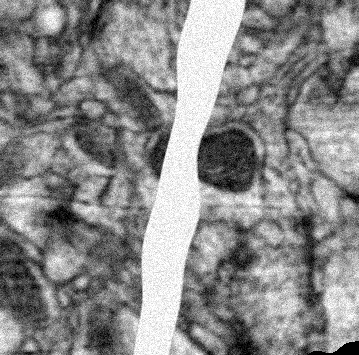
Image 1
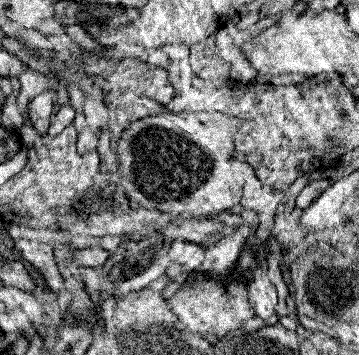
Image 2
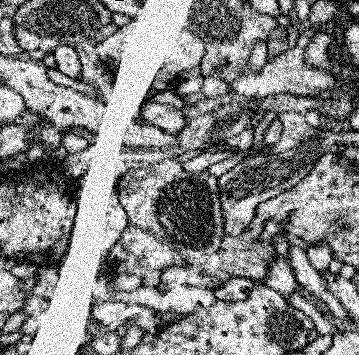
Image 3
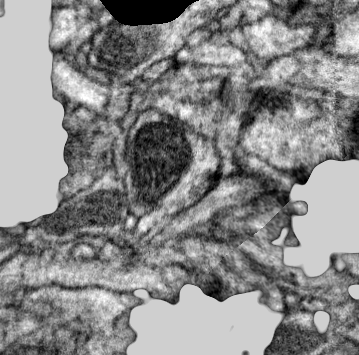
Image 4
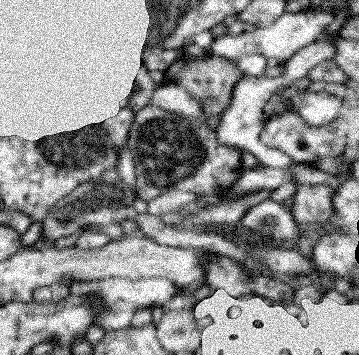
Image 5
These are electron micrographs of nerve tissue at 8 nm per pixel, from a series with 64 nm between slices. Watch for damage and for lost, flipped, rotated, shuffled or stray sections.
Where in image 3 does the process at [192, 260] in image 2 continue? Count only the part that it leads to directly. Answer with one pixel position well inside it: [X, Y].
[163, 115]

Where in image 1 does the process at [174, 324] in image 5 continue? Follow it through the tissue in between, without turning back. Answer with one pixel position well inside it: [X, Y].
[28, 205]

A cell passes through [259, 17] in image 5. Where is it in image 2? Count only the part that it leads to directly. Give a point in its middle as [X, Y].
[283, 3]

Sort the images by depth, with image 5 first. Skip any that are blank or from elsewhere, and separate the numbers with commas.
5, 4, 3, 1, 2

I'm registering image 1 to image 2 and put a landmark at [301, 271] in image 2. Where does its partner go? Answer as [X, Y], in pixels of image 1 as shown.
[108, 300]

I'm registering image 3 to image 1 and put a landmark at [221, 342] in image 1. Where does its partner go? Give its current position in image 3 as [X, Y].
[7, 150]

